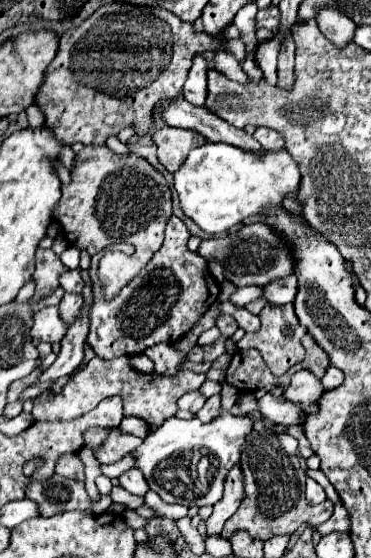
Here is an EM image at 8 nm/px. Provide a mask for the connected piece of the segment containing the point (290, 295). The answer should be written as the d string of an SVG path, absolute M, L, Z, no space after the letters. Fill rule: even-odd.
M289 275L277 281L271 281L265 285L265 299L275 305L285 305L295 301L295 289L297 289L297 277Z

